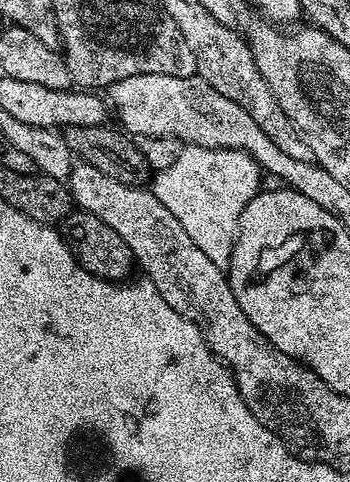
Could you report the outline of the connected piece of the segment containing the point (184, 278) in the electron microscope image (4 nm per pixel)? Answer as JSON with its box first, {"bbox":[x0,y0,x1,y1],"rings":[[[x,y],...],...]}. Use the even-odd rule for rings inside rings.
{"bbox":[66,163,330,454],"rings":[[[77,163],[72,173],[68,175],[66,187],[71,192],[75,207],[79,211],[94,214],[94,218],[102,218],[102,222],[106,222],[106,226],[110,226],[110,230],[114,230],[114,234],[118,234],[118,238],[126,242],[133,261],[148,271],[149,278],[153,280],[151,283],[161,301],[167,304],[171,311],[179,316],[185,316],[187,320],[196,324],[208,344],[208,349],[217,360],[226,365],[236,391],[240,393],[250,411],[260,419],[260,424],[270,429],[277,438],[297,453],[303,454],[311,448],[316,450],[318,446],[316,430],[320,430],[314,428],[316,422],[318,426],[322,426],[322,430],[326,422],[330,424],[330,420],[324,420],[326,416],[330,418],[330,414],[324,414],[326,402],[330,398],[324,392],[327,384],[318,379],[315,372],[304,367],[299,360],[293,360],[292,357],[282,354],[261,336],[259,330],[248,321],[246,314],[238,306],[234,290],[228,284],[225,269],[210,262],[210,258],[206,258],[206,254],[202,254],[202,250],[194,246],[186,230],[182,230],[178,218],[174,218],[174,214],[170,214],[170,210],[166,210],[166,206],[162,206],[162,202],[158,202],[156,195],[147,187],[118,182],[102,174],[102,170],[98,170],[93,164]]]}

